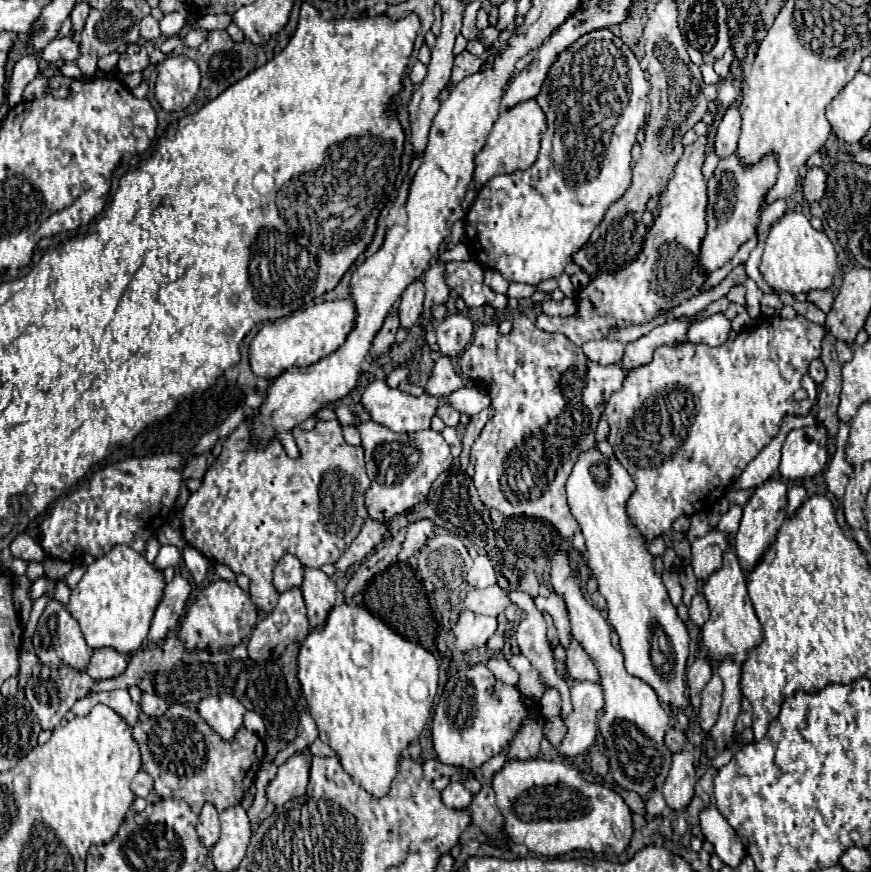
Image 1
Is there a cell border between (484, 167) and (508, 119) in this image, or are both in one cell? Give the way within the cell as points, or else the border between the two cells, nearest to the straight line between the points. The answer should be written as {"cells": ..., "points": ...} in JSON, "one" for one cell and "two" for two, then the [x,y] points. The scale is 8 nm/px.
{"cells":"one","points":[[514,128]]}

